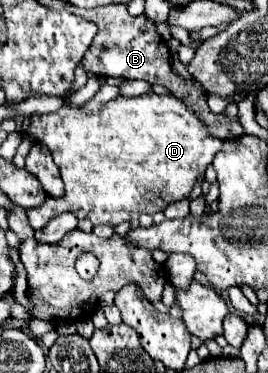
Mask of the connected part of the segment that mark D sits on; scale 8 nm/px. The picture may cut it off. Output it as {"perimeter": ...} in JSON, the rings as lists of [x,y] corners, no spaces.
{"perimeter":[[[142,94],[136,98],[118,96],[116,100],[110,100],[100,114],[94,116],[88,116],[80,106],[64,106],[54,114],[32,116],[28,134],[36,142],[50,148],[66,186],[66,194],[62,198],[46,198],[40,208],[28,210],[28,220],[34,230],[62,212],[72,212],[76,218],[88,218],[94,226],[116,226],[120,222],[132,220],[132,216],[152,216],[162,212],[168,204],[190,196],[196,180],[206,172],[206,166],[212,164],[212,158],[222,148],[222,140],[212,138],[206,124],[194,114],[194,110],[174,94]]]}

